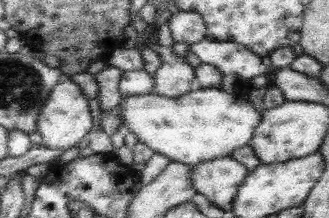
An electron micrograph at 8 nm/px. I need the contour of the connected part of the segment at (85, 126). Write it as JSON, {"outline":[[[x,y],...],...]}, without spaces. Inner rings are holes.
{"outline":[[[64,76],[52,90],[49,100],[38,116],[38,132],[43,139],[42,145],[56,150],[72,149],[82,144],[92,127],[94,123],[90,111],[90,97],[75,81],[71,80],[71,76]]]}

